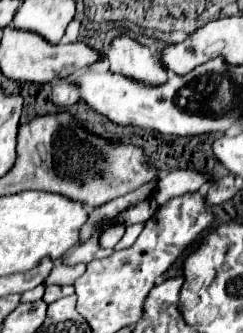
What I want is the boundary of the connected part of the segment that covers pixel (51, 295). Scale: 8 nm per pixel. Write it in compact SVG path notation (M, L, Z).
M69 284L69 286L47 286L47 290L45 290L45 296L43 296L43 300L47 302L47 304L51 304L51 302L55 302L55 300L59 300L59 298L63 298L63 296L71 296L73 294L73 286Z

